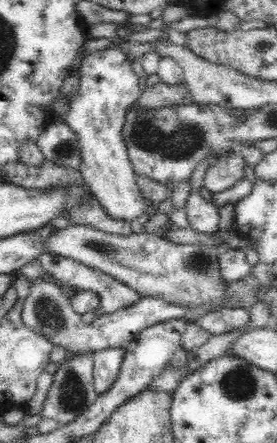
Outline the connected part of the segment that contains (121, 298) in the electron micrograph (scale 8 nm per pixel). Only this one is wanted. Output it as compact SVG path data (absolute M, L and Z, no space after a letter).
M51 251L43 253L37 260L41 262L41 267L49 274L49 278L55 280L61 288L69 288L73 294L81 291L89 291L97 294L103 314L113 313L118 309L127 307L140 298L139 294L131 290L127 285L120 283L101 271L93 270L92 267L83 265L80 261L61 256Z

